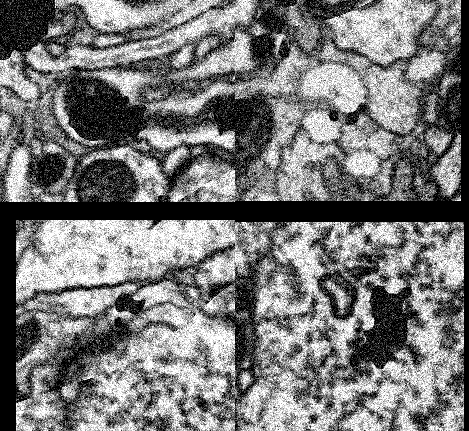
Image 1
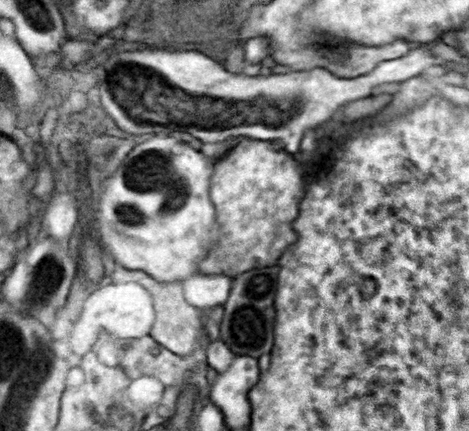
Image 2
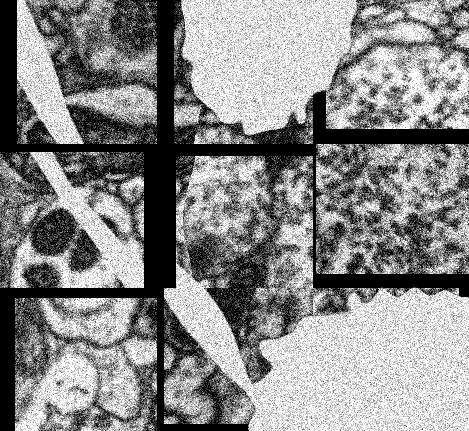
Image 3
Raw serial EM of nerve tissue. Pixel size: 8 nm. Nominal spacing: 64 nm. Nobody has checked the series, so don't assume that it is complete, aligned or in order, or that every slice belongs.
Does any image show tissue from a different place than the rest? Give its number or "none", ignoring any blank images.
none

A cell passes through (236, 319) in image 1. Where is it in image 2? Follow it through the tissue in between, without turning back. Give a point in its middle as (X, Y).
(248, 317)

